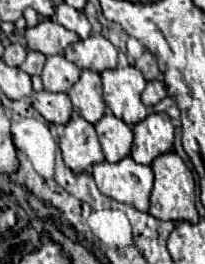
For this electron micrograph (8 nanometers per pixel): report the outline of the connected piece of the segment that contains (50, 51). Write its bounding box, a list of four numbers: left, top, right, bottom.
[26,18,80,56]

